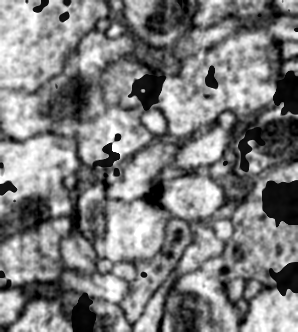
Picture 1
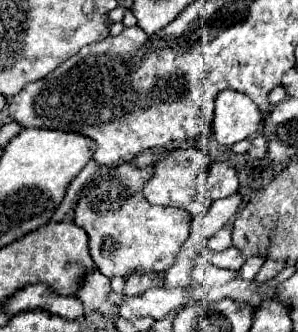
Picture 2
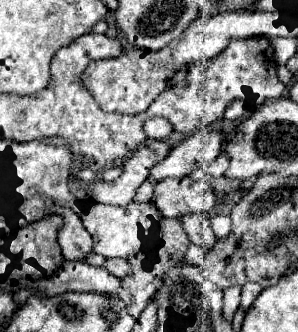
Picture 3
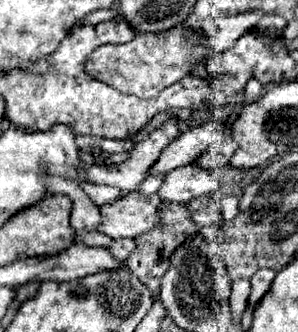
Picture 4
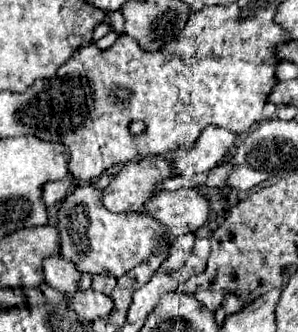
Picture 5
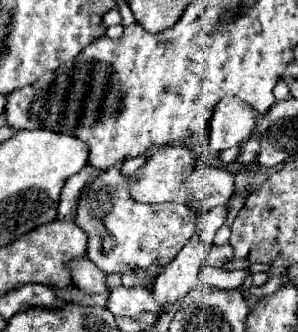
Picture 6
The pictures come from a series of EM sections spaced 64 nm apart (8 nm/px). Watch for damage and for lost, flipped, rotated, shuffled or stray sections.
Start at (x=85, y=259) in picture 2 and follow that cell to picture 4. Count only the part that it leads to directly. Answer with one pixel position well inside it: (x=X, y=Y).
(x=44, y=230)

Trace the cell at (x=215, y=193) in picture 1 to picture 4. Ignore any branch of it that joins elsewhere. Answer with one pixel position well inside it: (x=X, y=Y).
(x=179, y=186)

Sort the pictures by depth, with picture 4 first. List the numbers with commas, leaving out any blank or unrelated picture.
4, 3, 1, 5, 6, 2

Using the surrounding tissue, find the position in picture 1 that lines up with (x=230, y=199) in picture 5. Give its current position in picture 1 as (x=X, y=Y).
(x=248, y=181)

